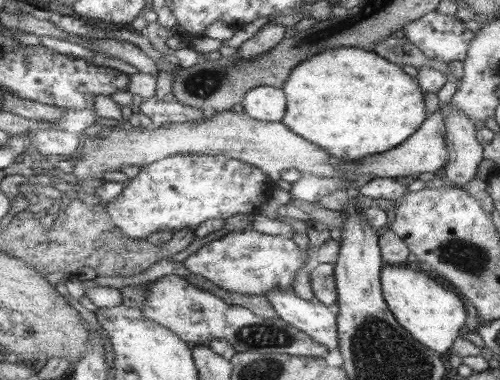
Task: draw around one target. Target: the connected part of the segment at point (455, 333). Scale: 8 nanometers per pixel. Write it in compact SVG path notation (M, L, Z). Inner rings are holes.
M387 264L382 270L382 289L398 322L411 332L415 339L437 353L446 355L451 351L451 345L461 335L461 329L469 319L469 311L465 310L465 303L459 292L449 291L447 287L439 285L434 275L427 275L425 271L419 270L416 264Z

